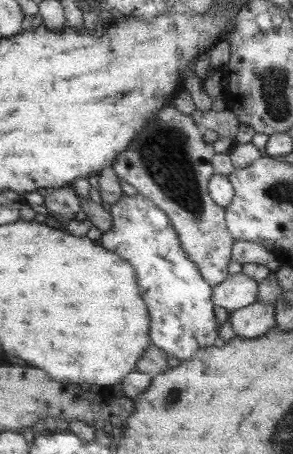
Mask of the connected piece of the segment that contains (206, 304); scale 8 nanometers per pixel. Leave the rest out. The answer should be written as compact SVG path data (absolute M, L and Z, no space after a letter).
M140 192L123 195L118 203L111 206L113 226L103 232L100 242L108 251L122 255L135 267L139 288L152 317L152 344L179 361L192 360L200 350L221 344L218 337L219 328L214 315L214 287L204 279L200 268L191 260L179 238L179 232L172 225L167 212Z

